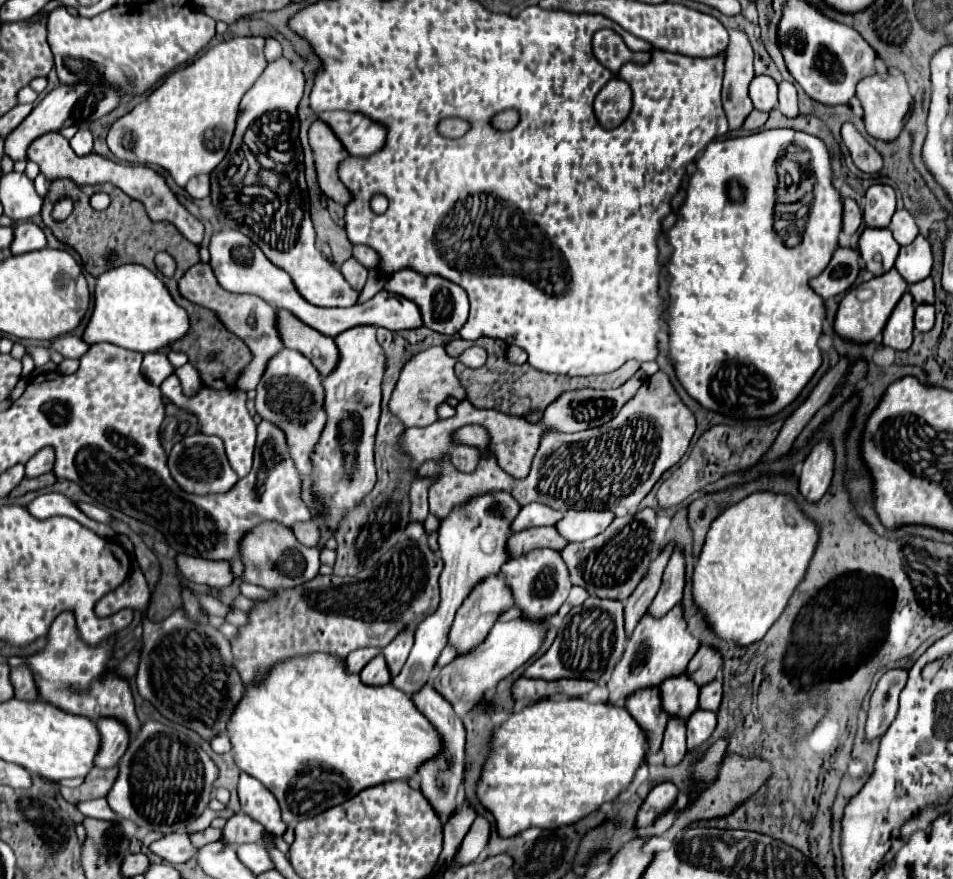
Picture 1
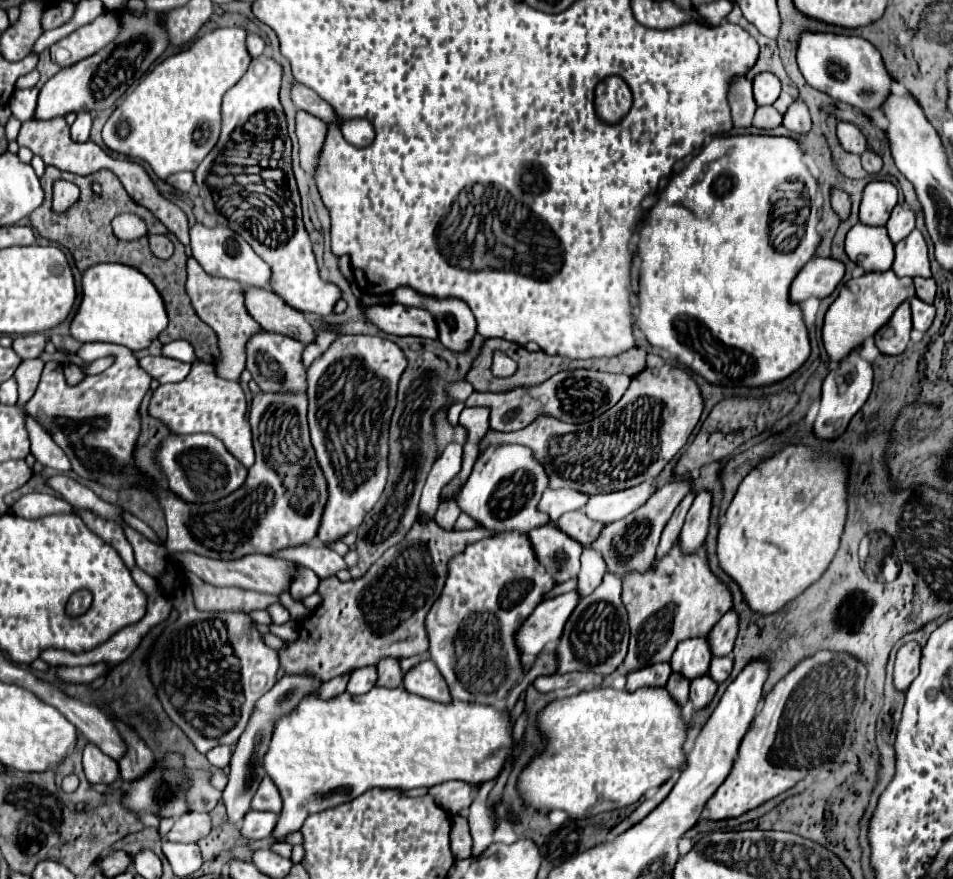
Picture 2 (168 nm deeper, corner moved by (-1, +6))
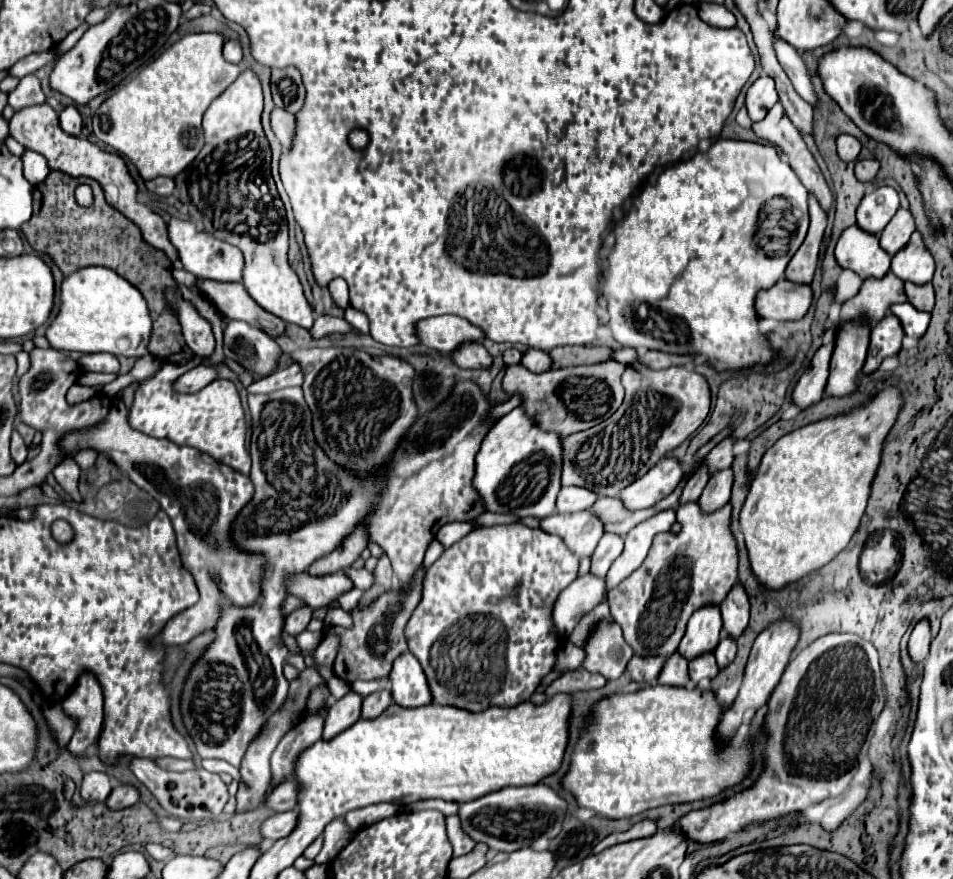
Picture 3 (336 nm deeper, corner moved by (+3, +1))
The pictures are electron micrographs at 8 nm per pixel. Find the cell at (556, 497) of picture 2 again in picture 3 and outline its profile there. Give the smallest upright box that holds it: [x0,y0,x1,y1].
[557,486,597,512]

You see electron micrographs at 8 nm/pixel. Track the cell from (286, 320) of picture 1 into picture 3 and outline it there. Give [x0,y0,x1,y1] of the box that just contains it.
[195,278,285,336]

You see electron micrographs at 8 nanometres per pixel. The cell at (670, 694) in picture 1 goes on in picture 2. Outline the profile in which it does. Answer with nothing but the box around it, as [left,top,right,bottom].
[671,639,711,681]

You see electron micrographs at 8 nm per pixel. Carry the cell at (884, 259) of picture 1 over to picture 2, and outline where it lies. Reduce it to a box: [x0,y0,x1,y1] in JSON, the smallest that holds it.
[845,223,893,271]

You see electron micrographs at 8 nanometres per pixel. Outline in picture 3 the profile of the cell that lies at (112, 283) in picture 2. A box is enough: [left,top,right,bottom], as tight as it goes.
[45,266,151,358]

